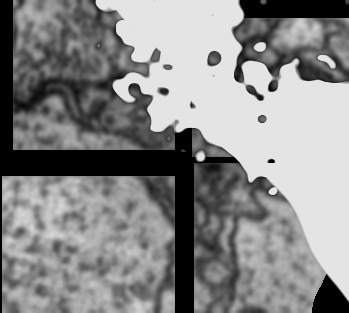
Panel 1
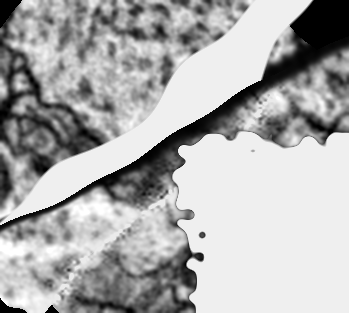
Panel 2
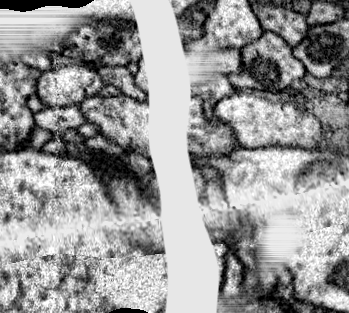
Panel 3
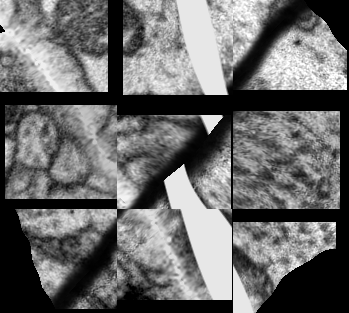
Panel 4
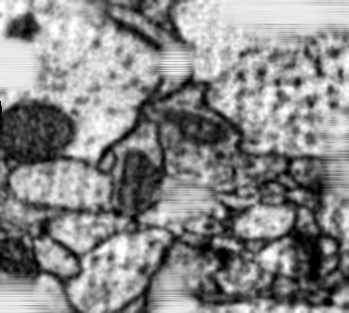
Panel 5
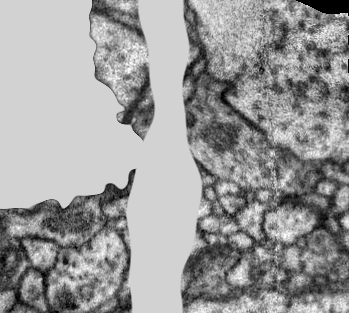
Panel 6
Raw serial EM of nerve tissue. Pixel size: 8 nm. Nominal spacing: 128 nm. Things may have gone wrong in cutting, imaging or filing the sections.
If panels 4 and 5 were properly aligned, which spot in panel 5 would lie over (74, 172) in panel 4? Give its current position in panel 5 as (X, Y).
(111, 242)

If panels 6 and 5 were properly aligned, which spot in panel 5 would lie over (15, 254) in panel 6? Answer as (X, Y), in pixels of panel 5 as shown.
(23, 254)

